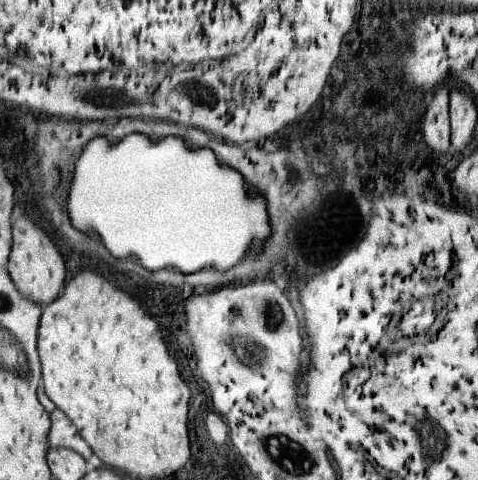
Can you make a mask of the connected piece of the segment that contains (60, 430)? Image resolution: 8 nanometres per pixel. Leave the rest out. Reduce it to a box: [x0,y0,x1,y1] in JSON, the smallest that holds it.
[47,408,93,460]

